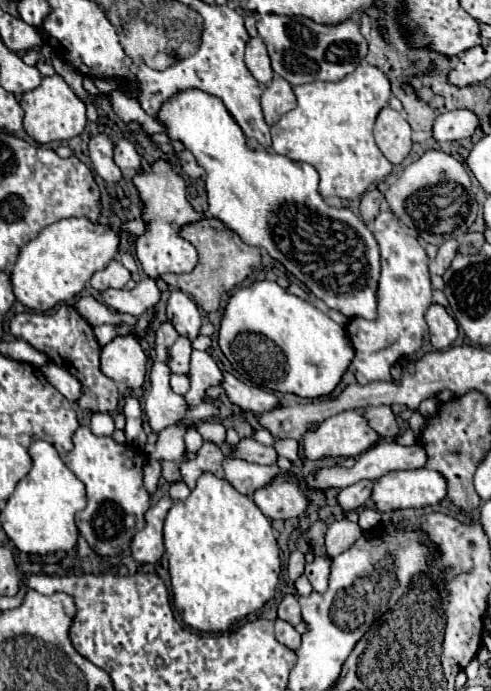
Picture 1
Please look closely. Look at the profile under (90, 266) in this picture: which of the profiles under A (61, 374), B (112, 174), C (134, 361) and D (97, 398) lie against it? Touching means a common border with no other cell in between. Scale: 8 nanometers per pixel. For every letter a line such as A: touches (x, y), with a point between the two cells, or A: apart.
A: apart
B: apart
C: apart
D: touches (51, 309)

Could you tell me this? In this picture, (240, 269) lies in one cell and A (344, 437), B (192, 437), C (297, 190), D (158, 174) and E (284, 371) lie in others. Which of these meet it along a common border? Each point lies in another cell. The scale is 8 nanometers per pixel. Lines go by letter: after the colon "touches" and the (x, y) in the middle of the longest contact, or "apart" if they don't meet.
A: apart
B: apart
C: touches (234, 231)
D: touches (192, 245)
E: touches (236, 286)

